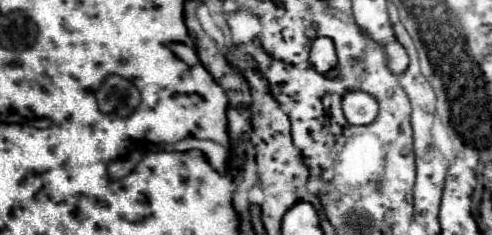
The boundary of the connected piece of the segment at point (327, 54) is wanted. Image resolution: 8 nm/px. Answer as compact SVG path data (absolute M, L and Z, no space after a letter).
M316 37L310 47L310 63L318 73L328 73L336 67L336 47L330 37Z

